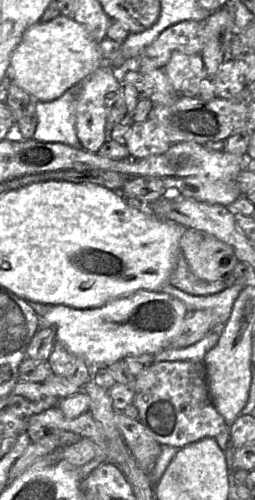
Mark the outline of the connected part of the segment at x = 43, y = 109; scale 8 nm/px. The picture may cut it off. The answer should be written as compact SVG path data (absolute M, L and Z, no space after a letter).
M79 84L71 87L53 101L37 101L38 123L33 139L59 142L82 148L75 130L75 107Z

